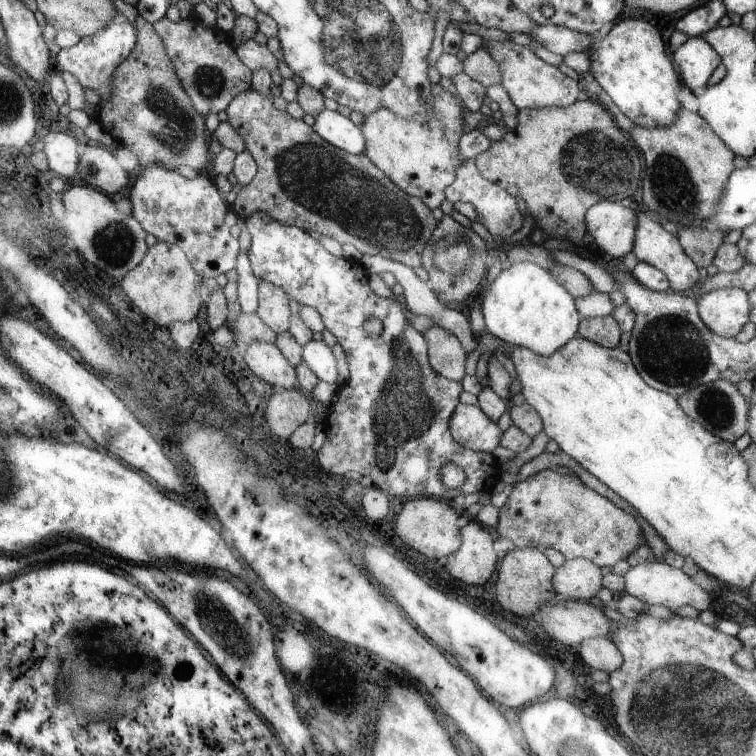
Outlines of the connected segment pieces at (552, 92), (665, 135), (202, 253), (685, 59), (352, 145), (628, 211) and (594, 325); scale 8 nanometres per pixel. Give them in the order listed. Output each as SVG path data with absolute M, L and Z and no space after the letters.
M488 40L484 47L490 56L497 61L500 70L500 84L508 92L512 104L518 109L534 109L546 106L572 106L578 102L578 94L582 92L580 84L566 74L562 74L556 66L544 62L536 56L532 46L519 46L513 40Z
M683 103L678 110L678 118L674 120L672 126L658 126L658 128L643 128L634 126L630 131L632 140L636 142L638 149L646 160L646 179L642 180L642 202L658 218L673 220L678 228L703 226L704 220L714 214L714 204L720 200L720 196L726 190L726 182L730 179L730 174L734 172L733 150L726 146L725 142L710 129L708 122L699 114L690 112Z
M160 164L144 166L138 172L128 200L132 204L131 215L138 220L145 232L154 234L157 240L177 245L189 258L198 276L217 278L236 266L238 240L230 236L224 224L228 204L214 184L204 173L196 173L194 180L186 180L174 170L166 170Z
M704 36L688 38L672 56L682 82L692 91L706 86L721 63L721 56Z
M326 109L320 110L314 116L314 120L313 131L317 132L322 140L343 152L364 155L366 148L364 133L360 132L360 128L352 120Z
M603 201L586 212L585 223L594 240L594 250L614 259L633 252L638 219L632 208L618 201Z
M611 315L604 318L581 318L580 331L577 334L603 348L620 347L620 326Z

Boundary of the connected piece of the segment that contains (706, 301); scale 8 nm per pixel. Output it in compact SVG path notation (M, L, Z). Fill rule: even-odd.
M720 288L698 298L697 309L710 332L735 338L749 324L752 304L748 292L738 288Z

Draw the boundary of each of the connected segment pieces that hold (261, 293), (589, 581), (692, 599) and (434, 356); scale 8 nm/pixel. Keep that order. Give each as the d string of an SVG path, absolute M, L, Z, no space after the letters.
M260 282L258 288L259 306L255 314L274 332L290 329L290 300L286 292L272 283Z
M566 559L554 574L553 588L556 594L563 594L566 599L589 603L602 590L602 572L590 560Z
M642 562L642 564L632 566L622 578L624 578L624 591L627 595L638 598L648 608L665 606L670 610L677 610L683 606L691 606L702 612L709 609L712 604L712 593L701 588L681 569L672 568L668 564L662 564L662 562Z
M440 326L428 328L424 336L429 344L430 364L433 364L434 372L448 380L461 383L466 374L464 372L466 352L457 336Z

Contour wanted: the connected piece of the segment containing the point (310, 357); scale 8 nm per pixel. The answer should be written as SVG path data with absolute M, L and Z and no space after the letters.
M323 341L306 342L302 346L302 362L317 374L320 382L335 384L338 380L338 366L334 357L333 348L326 346Z

